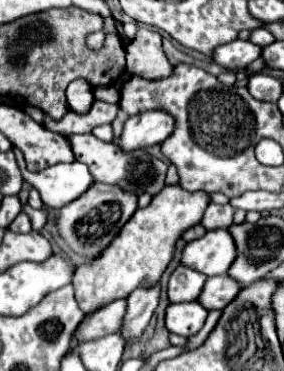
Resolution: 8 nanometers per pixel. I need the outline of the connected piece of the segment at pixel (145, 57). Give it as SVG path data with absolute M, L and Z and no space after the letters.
M141 27L137 31L137 37L133 43L129 43L126 47L126 70L130 75L140 75L146 79L165 79L173 73L173 65L167 61L163 49L161 49L161 35L157 31L145 29Z

